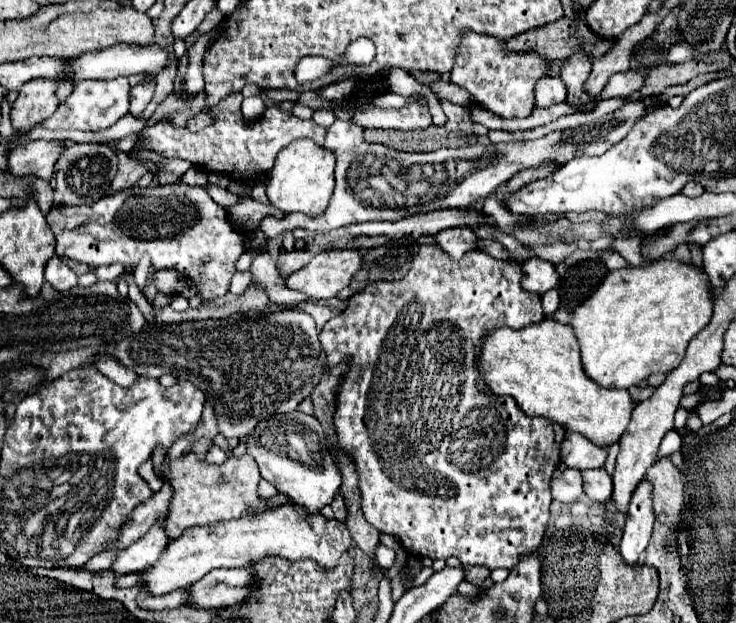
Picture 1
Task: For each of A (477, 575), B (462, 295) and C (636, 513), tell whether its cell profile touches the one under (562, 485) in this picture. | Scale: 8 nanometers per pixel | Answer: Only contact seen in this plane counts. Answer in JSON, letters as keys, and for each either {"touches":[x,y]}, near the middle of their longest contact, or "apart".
{"A":"apart","B":{"touches":[550,489]},"C":"apart"}

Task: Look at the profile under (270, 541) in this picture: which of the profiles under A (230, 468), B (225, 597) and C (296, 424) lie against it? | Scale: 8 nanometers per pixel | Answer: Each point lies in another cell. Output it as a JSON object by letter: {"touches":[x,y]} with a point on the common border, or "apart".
{"A":{"touches":[218,522]},"B":{"touches":[218,568]},"C":{"touches":[305,510]}}

